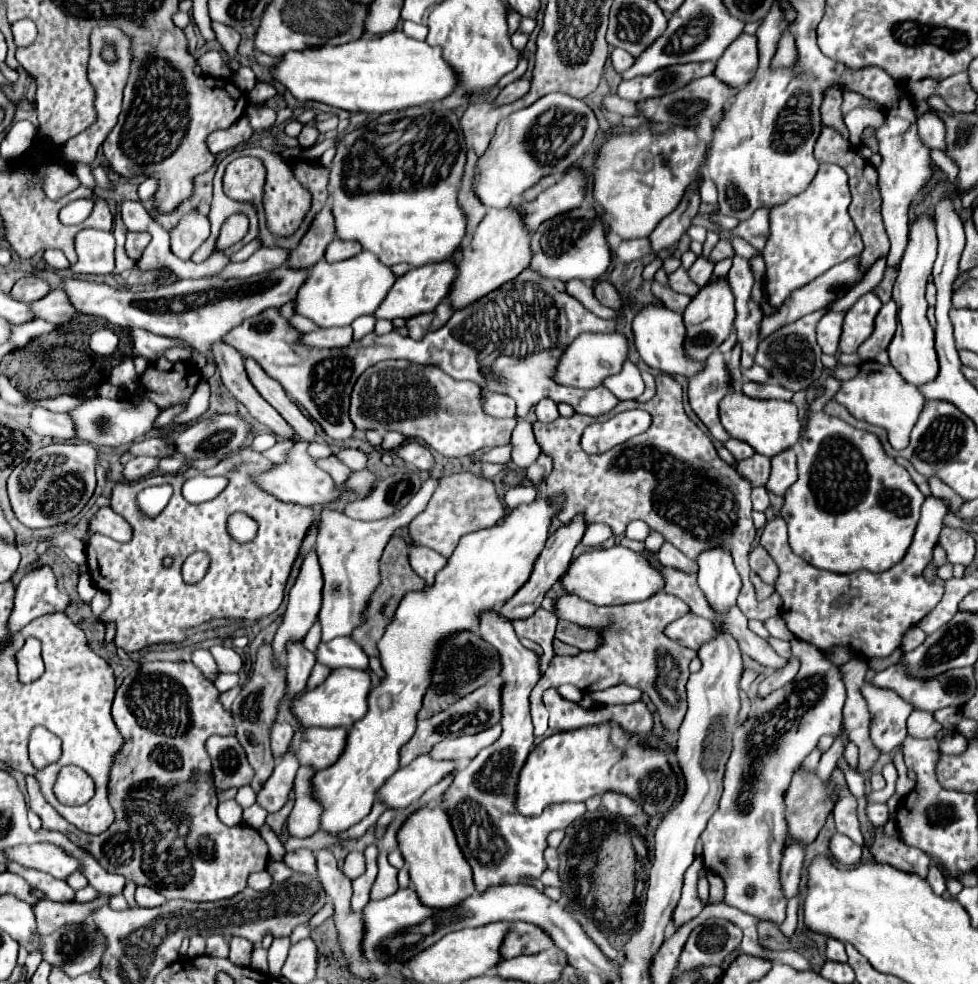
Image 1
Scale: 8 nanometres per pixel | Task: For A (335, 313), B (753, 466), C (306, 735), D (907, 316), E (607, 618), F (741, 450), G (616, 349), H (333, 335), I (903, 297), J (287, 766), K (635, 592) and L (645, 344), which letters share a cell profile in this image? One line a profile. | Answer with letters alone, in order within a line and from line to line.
A
B
C
D I
E
F
G
H
J
K
L

